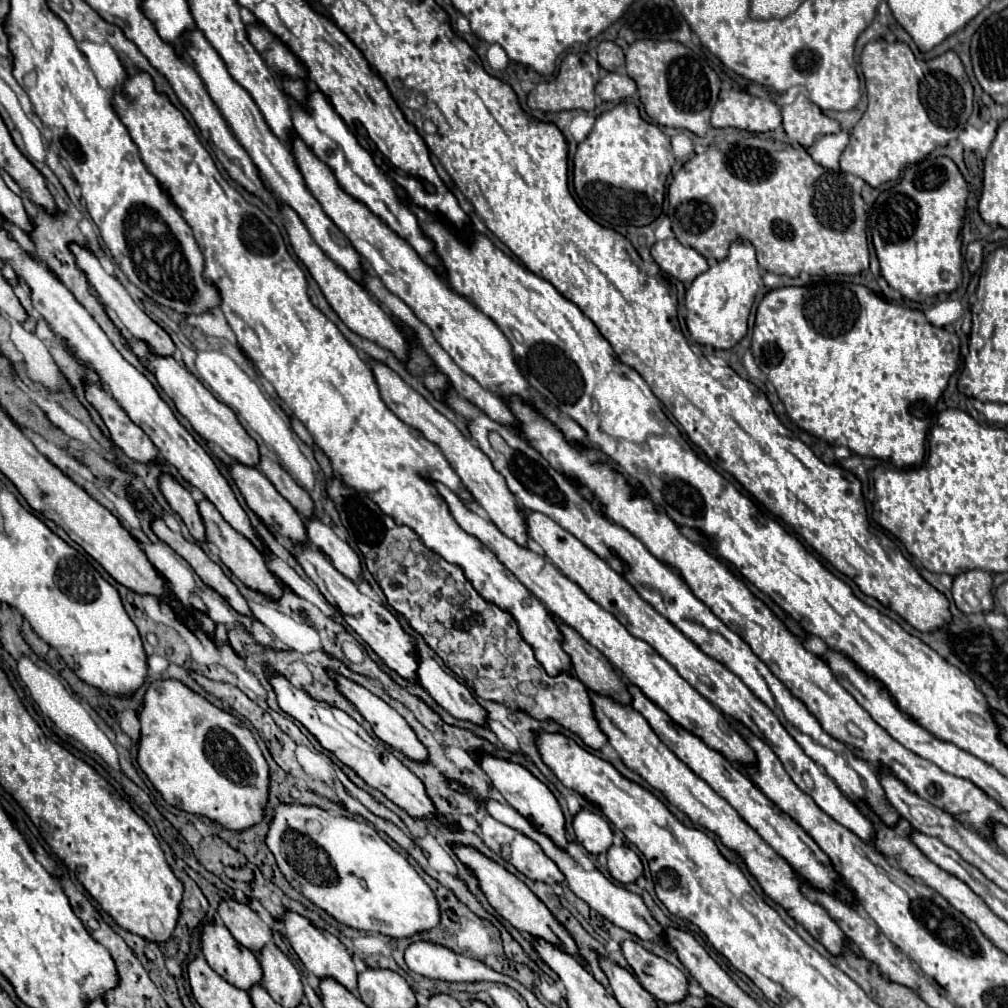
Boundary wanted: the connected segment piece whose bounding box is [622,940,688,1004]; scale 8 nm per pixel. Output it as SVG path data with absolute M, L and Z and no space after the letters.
M634 940L622 942L622 954L632 966L634 974L638 976L640 984L660 1002L672 1004L680 1002L686 996L688 980L684 972L672 966L668 960L656 956L654 952L646 950L642 944Z

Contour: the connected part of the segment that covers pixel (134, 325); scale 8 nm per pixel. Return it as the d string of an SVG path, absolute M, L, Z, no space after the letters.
M70 242L70 244L68 244L68 250L74 254L78 268L86 274L86 278L88 278L90 286L94 288L94 292L98 292L102 304L104 304L108 310L114 310L114 314L116 314L118 320L124 324L124 328L126 328L130 334L134 334L134 338L146 338L146 342L150 342L150 350L154 350L154 354L170 354L170 356L172 356L176 348L174 348L174 342L170 340L170 336L134 304L134 300L130 298L128 290L126 290L114 276L110 276L110 274L104 272L104 268L100 266L98 258L96 258L88 248L84 248L84 246L76 244L76 242Z

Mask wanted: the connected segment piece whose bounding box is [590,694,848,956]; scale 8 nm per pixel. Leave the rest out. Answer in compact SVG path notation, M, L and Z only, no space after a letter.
M590 694L590 698L594 702L594 712L598 714L598 722L602 726L602 732L610 738L608 742L620 754L622 762L632 772L640 774L652 788L662 792L662 796L672 806L682 810L694 824L714 832L726 848L734 850L744 860L748 872L756 878L756 882L760 884L764 894L774 904L780 904L788 912L788 916L792 916L798 924L802 924L806 928L806 932L812 934L830 954L842 956L848 938L840 930L840 926L830 918L826 908L822 908L816 902L810 902L802 894L800 888L806 884L804 878L800 874L796 874L790 868L790 864L784 858L780 858L760 838L760 834L754 828L750 828L738 816L738 812L722 796L718 796L700 776L696 776L682 760L678 760L678 756L656 736L656 732L650 728L650 724L646 722L646 718L640 712L636 712L636 710L622 710L622 706L614 706L614 702L606 702L606 698L594 698L594 694Z

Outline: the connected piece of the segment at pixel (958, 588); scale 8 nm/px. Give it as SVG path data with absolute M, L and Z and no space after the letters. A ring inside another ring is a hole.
M968 570L958 576L954 576L952 584L952 598L956 608L966 614L978 614L978 612L990 612L992 610L992 574L986 570ZM972 592L978 598L978 604L972 606L966 600L966 594Z

